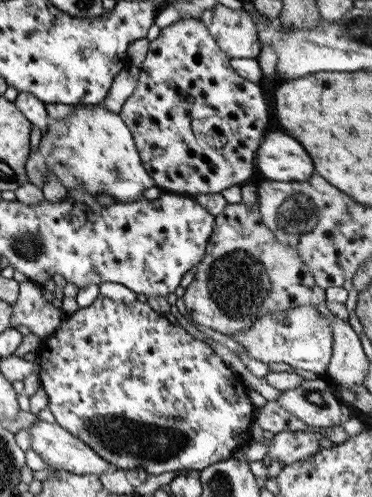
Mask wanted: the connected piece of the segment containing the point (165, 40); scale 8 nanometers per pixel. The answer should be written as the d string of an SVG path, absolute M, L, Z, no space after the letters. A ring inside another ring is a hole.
M187 17L174 22L172 26L162 28L160 36L150 42L146 59L139 66L142 74L137 90L126 99L119 115L131 130L142 166L145 166L146 172L154 179L155 186L163 192L191 197L197 194L216 194L230 186L243 185L254 176L254 172L258 172L255 165L256 152L261 140L271 129L268 126L271 122L268 102L264 98L261 84L240 77L230 61L200 19ZM198 116L220 116L230 124L232 130L224 148L218 148L210 156L200 152L202 142L198 142L190 130L192 118Z

